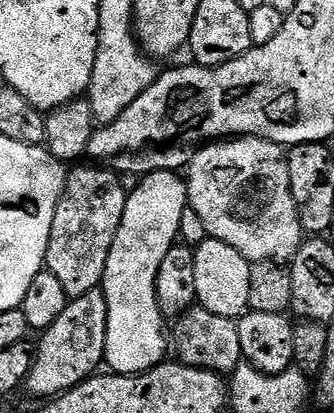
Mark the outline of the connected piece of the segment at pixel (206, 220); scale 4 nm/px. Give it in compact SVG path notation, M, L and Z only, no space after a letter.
M259 136L223 138L200 147L186 165L186 172L187 203L190 211L195 211L196 218L203 223L210 239L233 246L233 250L237 250L237 254L244 256L252 265L263 261L287 262L298 252L305 233L299 220L298 206L291 194L285 152L280 145L262 140Z

